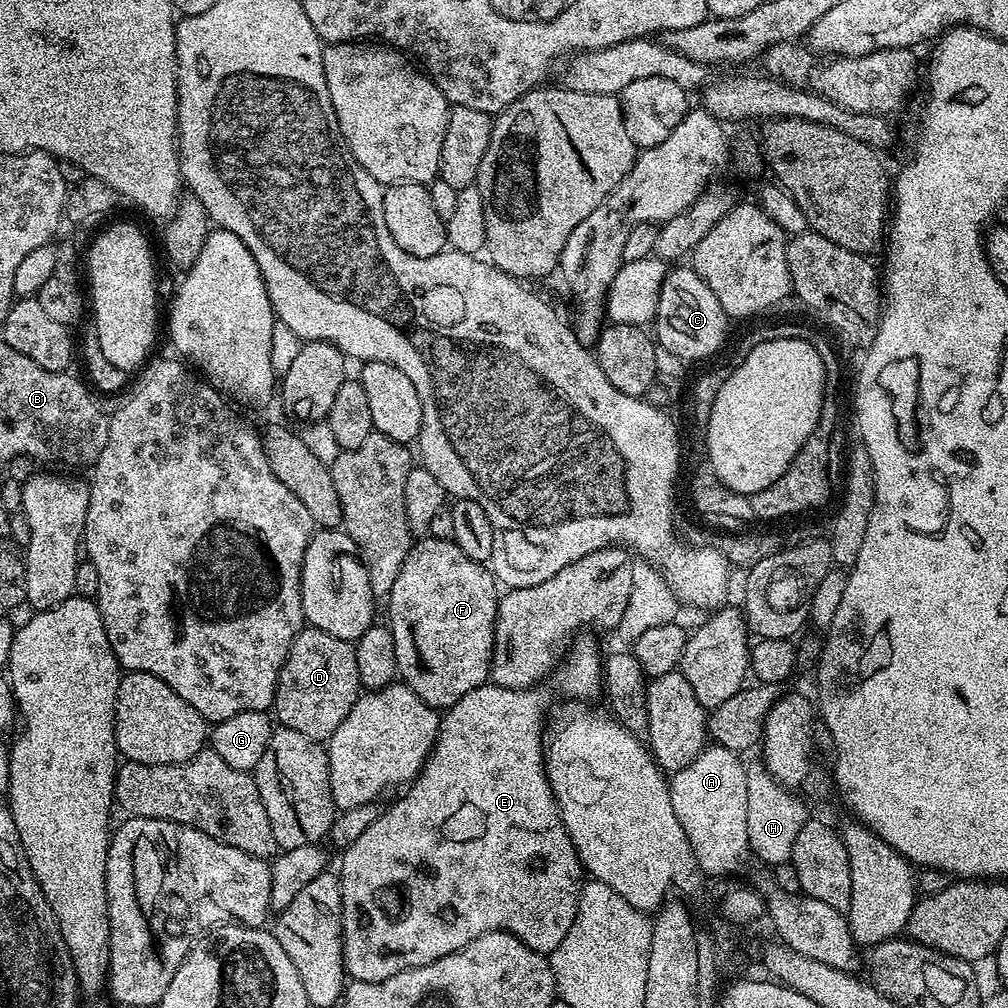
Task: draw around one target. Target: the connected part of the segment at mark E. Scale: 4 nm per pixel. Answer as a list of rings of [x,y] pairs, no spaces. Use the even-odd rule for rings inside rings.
[[[485,682],[481,688],[470,690],[470,694],[466,694],[466,698],[458,698],[458,702],[454,702],[452,708],[447,709],[443,713],[440,721],[440,732],[436,735],[436,745],[432,747],[432,753],[428,756],[428,761],[424,763],[424,768],[420,771],[420,775],[407,785],[405,796],[400,796],[391,805],[385,807],[384,812],[378,818],[378,822],[372,823],[362,835],[359,836],[358,842],[354,842],[350,847],[343,849],[340,860],[340,868],[338,867],[338,875],[340,877],[340,889],[342,890],[342,926],[344,927],[344,970],[352,980],[365,980],[366,982],[382,982],[386,978],[394,978],[394,974],[405,972],[411,968],[418,966],[426,966],[430,962],[438,962],[438,958],[446,958],[446,954],[454,954],[454,950],[462,950],[462,946],[470,946],[470,942],[474,938],[478,938],[482,934],[490,934],[491,932],[509,932],[514,934],[526,946],[530,946],[530,950],[535,952],[551,953],[560,942],[564,939],[570,926],[574,923],[576,911],[578,910],[579,896],[582,881],[585,879],[586,873],[584,867],[580,864],[580,859],[576,853],[576,847],[570,842],[566,826],[560,817],[560,808],[556,804],[556,799],[552,793],[552,787],[548,781],[548,771],[544,769],[544,753],[546,751],[546,724],[544,728],[544,696],[539,692],[540,688],[531,686],[529,688],[503,688],[491,682]]]

